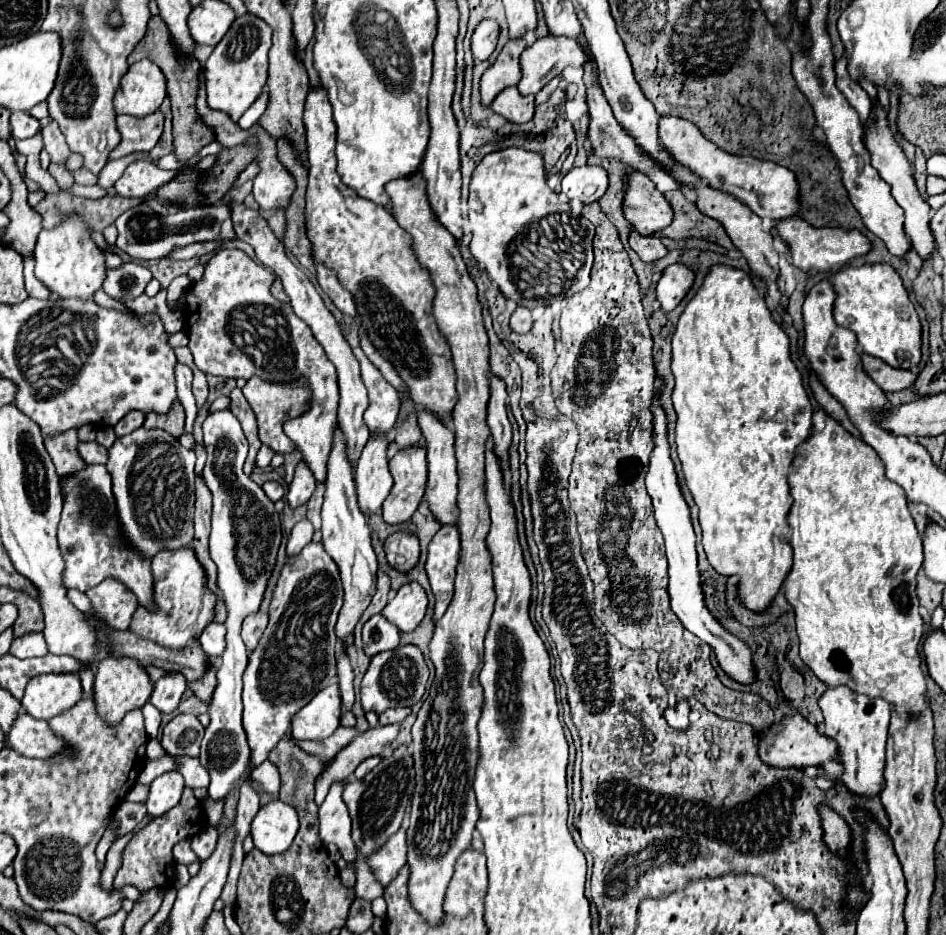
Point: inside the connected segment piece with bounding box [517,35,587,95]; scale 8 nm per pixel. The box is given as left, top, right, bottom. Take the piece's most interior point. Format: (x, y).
(546, 58)

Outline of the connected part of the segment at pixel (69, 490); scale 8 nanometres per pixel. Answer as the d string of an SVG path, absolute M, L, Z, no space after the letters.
M87 465L83 471L79 471L73 477L63 479L61 483L63 487L63 513L61 513L61 521L59 521L59 547L61 547L61 555L65 559L65 587L67 589L79 589L79 591L87 591L91 587L97 587L103 579L111 577L111 579L119 579L125 587L129 587L137 599L139 605L145 605L145 609L153 609L153 575L151 575L151 561L143 561L135 551L123 547L119 541L119 523L117 523L117 509L115 509L115 499L113 499L113 491L111 491L111 475L107 473L105 465Z

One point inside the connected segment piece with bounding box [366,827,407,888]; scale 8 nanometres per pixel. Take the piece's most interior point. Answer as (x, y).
(385, 864)

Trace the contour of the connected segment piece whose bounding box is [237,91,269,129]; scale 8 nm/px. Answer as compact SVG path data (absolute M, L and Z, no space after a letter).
M265 91L265 93L261 93L261 97L241 115L241 119L237 121L237 125L239 125L241 129L251 129L251 127L259 121L259 117L263 115L263 111L267 109L267 103L269 103L269 95L267 95L267 91Z

